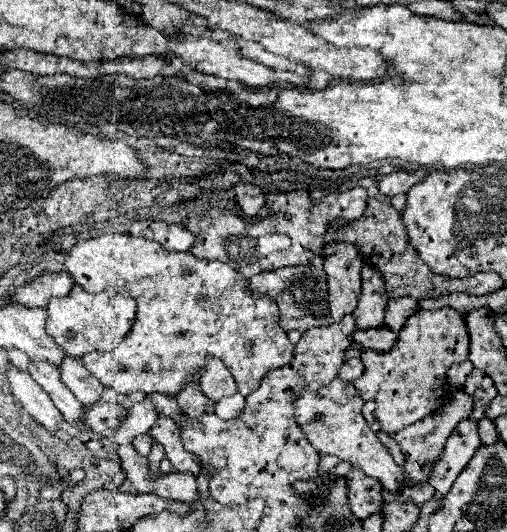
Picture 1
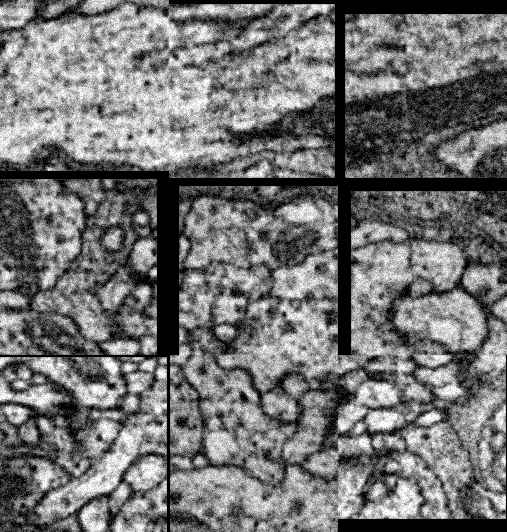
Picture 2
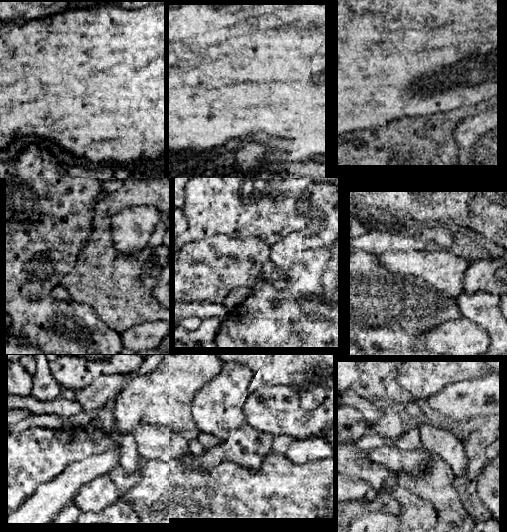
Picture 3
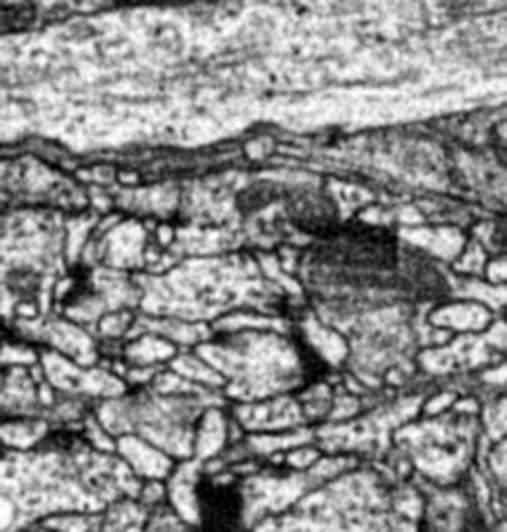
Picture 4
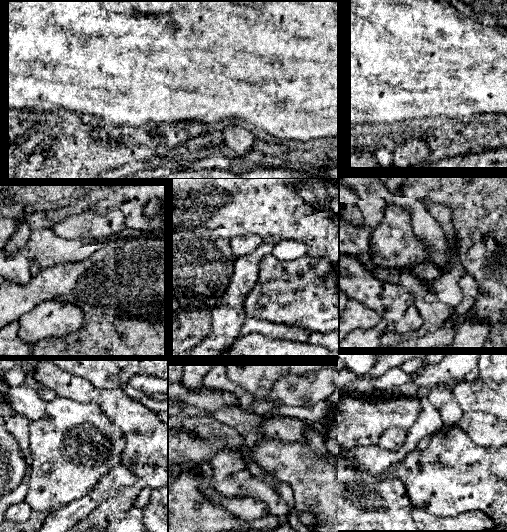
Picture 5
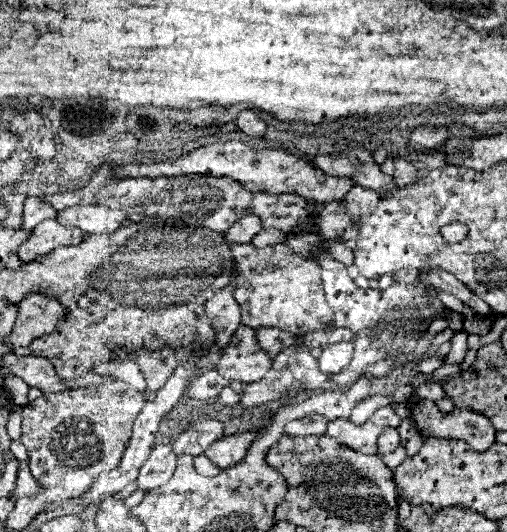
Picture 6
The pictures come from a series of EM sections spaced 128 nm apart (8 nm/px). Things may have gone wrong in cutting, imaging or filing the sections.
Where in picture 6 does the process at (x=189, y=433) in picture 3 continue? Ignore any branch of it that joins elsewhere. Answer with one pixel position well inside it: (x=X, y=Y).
(x=363, y=439)

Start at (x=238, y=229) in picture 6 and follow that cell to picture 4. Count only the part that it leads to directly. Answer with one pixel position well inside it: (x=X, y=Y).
(x=288, y=257)

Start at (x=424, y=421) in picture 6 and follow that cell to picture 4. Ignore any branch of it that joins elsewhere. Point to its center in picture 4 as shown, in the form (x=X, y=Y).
(x=22, y=436)

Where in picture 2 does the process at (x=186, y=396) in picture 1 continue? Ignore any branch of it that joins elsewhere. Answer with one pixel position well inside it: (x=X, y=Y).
(x=316, y=408)

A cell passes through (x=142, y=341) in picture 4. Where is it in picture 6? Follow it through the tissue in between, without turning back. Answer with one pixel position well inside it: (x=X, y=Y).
(x=335, y=358)

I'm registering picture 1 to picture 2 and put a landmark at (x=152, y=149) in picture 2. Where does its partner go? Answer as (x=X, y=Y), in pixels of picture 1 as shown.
(x=346, y=146)

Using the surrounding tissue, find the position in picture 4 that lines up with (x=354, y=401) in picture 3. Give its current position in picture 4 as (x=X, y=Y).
(x=365, y=384)

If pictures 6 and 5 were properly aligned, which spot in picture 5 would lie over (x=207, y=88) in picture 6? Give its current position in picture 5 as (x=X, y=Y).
(x=195, y=91)

